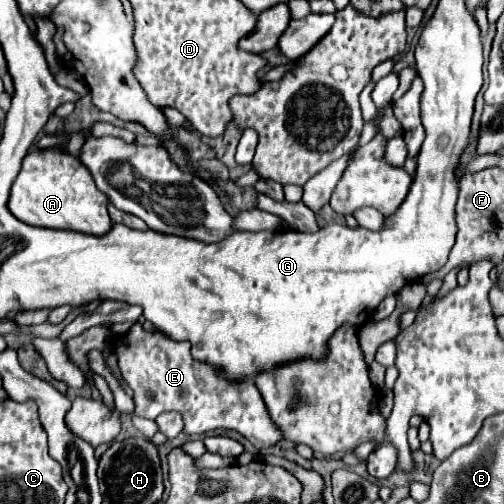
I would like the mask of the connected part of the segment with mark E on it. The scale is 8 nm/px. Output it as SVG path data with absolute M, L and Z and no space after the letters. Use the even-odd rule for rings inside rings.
M136 322L124 336L112 342L112 348L118 358L122 380L134 390L136 416L154 420L158 414L174 410L182 414L182 432L188 436L226 428L240 432L258 450L282 440L280 430L268 418L264 400L254 382L246 380L246 384L230 384L228 380L218 380L218 376L214 376L206 364L192 358L190 344L172 340L162 332L150 334ZM146 392L152 392L154 398L148 400Z

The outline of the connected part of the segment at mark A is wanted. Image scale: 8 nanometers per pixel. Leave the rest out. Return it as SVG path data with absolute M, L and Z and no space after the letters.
M30 150L10 188L8 210L24 224L38 228L74 230L84 234L106 234L112 226L108 216L108 200L98 192L88 168L66 150Z

